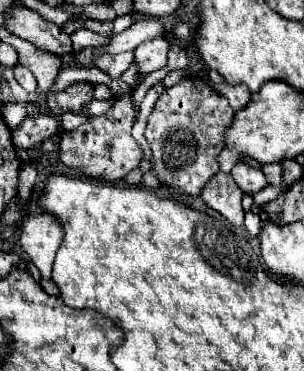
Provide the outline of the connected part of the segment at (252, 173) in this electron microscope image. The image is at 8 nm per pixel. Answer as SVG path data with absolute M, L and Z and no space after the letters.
M239 161L233 167L231 175L233 175L235 183L239 185L239 189L243 193L249 193L249 195L255 195L255 193L259 193L261 189L265 189L269 185L267 179L265 179L265 175L263 175L263 171L255 169L255 167L251 167L251 165L243 163L243 161Z

